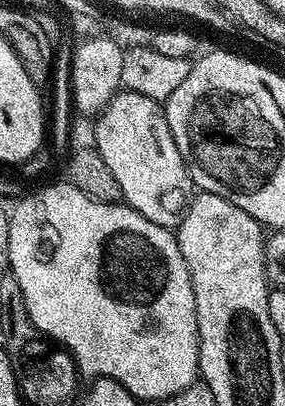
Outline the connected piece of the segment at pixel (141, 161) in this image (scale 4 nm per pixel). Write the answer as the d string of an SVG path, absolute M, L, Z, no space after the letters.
M121 90L99 113L95 123L97 123L97 129L93 132L94 141L92 143L106 162L107 168L114 174L115 182L119 182L119 186L122 187L124 203L139 214L143 214L143 218L164 228L176 229L185 217L185 209L189 206L195 185L189 178L189 165L186 157L181 148L175 146L175 138L171 138L171 130L167 126L167 118L162 105L151 98L143 98L143 94Z

